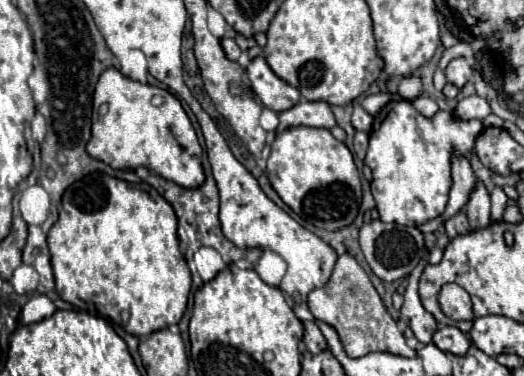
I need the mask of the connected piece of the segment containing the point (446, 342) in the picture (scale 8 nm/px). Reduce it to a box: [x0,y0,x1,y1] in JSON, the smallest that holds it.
[434,326,470,356]

